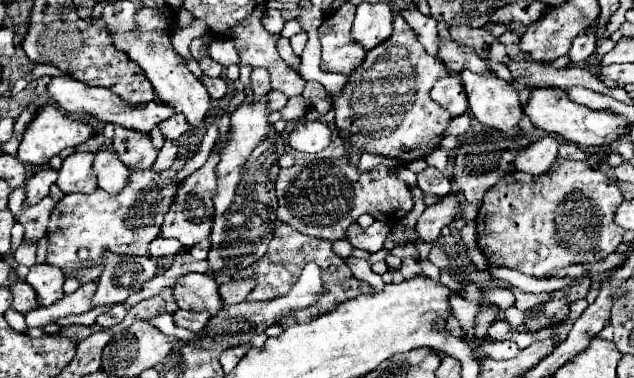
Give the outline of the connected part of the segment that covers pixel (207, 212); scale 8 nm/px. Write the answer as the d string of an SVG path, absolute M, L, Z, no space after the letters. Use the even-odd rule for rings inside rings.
M229 133L225 137L217 139L217 145L213 147L209 159L205 161L205 165L197 171L193 171L181 185L179 191L175 193L175 203L169 207L167 215L163 217L163 227L161 227L161 235L163 237L173 237L177 241L183 243L185 249L193 247L195 243L207 239L211 235L211 225L213 225L213 201L211 201L211 193L215 191L215 165L219 163L219 155L221 149L227 145Z

